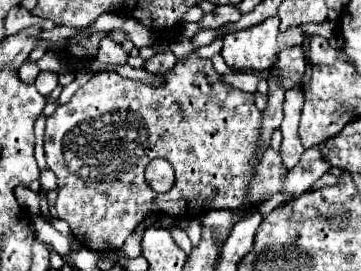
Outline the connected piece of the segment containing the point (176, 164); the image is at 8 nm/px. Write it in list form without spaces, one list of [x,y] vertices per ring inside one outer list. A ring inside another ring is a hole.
[[[190,55],[186,61],[164,75],[166,85],[150,87],[120,77],[114,71],[96,73],[84,87],[76,91],[70,103],[60,105],[54,115],[46,119],[44,149],[46,161],[58,177],[56,211],[64,219],[74,239],[96,253],[120,249],[136,225],[150,213],[172,215],[176,219],[196,219],[212,209],[238,209],[250,193],[250,201],[268,199],[282,189],[284,165],[276,151],[268,149],[266,155],[256,161],[254,149],[260,129],[260,111],[254,105],[254,95],[224,87],[220,75],[214,71],[210,59],[198,59]],[[150,113],[158,113],[158,129],[150,121]],[[156,159],[168,159],[176,171],[176,183],[168,193],[156,193],[144,181],[146,165]]]

